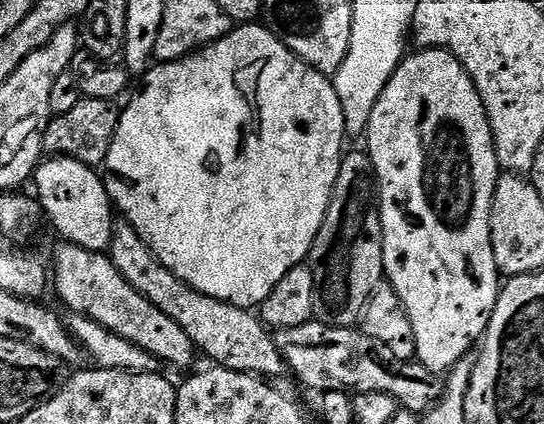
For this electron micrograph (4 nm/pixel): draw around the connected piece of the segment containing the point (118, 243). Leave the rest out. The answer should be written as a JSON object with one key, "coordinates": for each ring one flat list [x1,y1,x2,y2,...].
{"coordinates":[[125,222,115,223,114,237,108,249,110,261,120,270,120,274,148,302,152,302,161,312,168,314,184,334,194,344,199,353,211,356,220,368,247,372,253,376,275,378,287,375,286,360,280,354,271,333,253,311,237,308,228,302,208,298,190,289,180,278,176,278,150,252,150,247,136,234,133,226]]}

